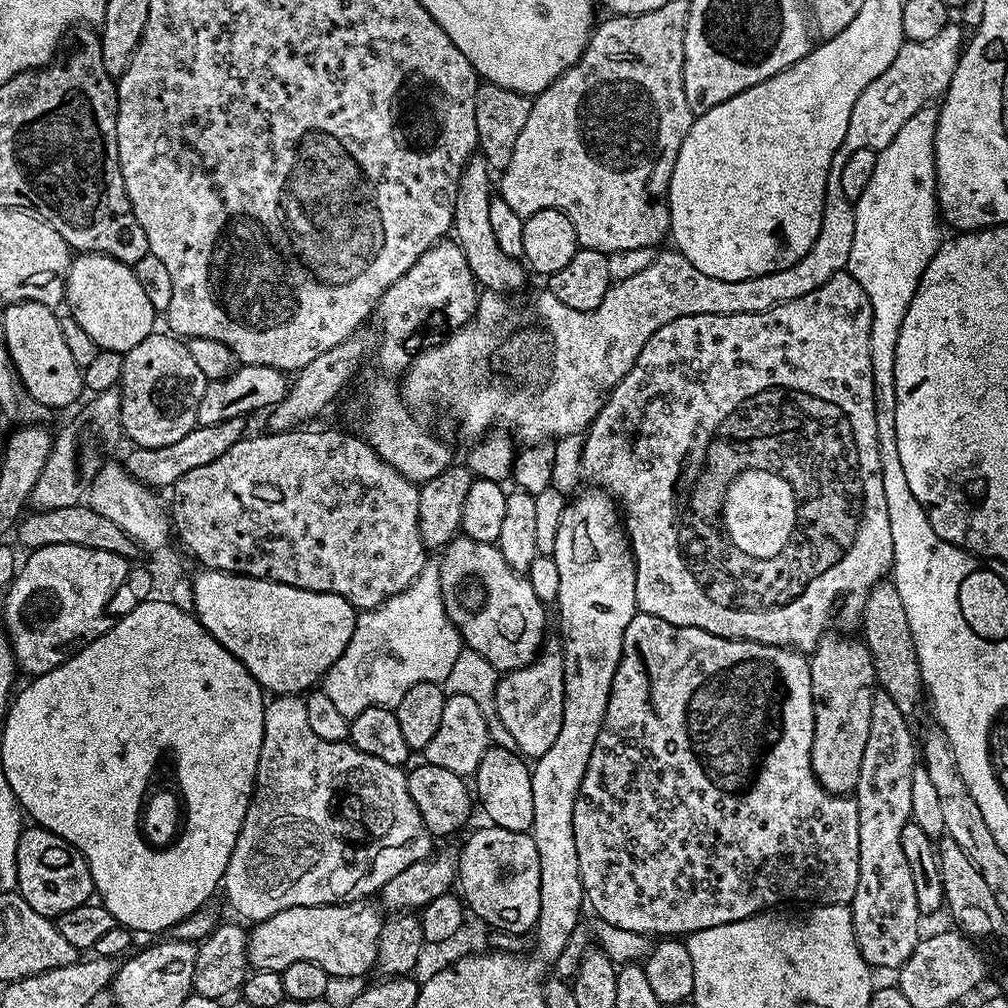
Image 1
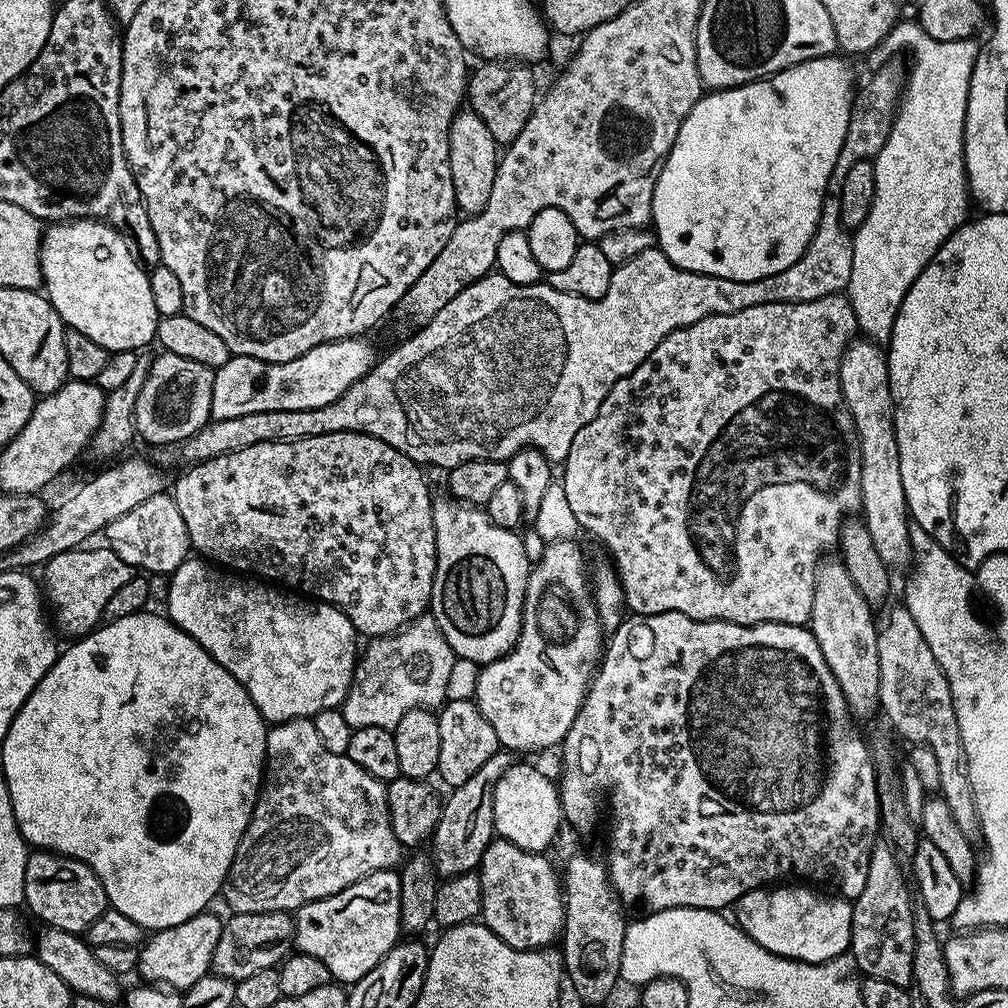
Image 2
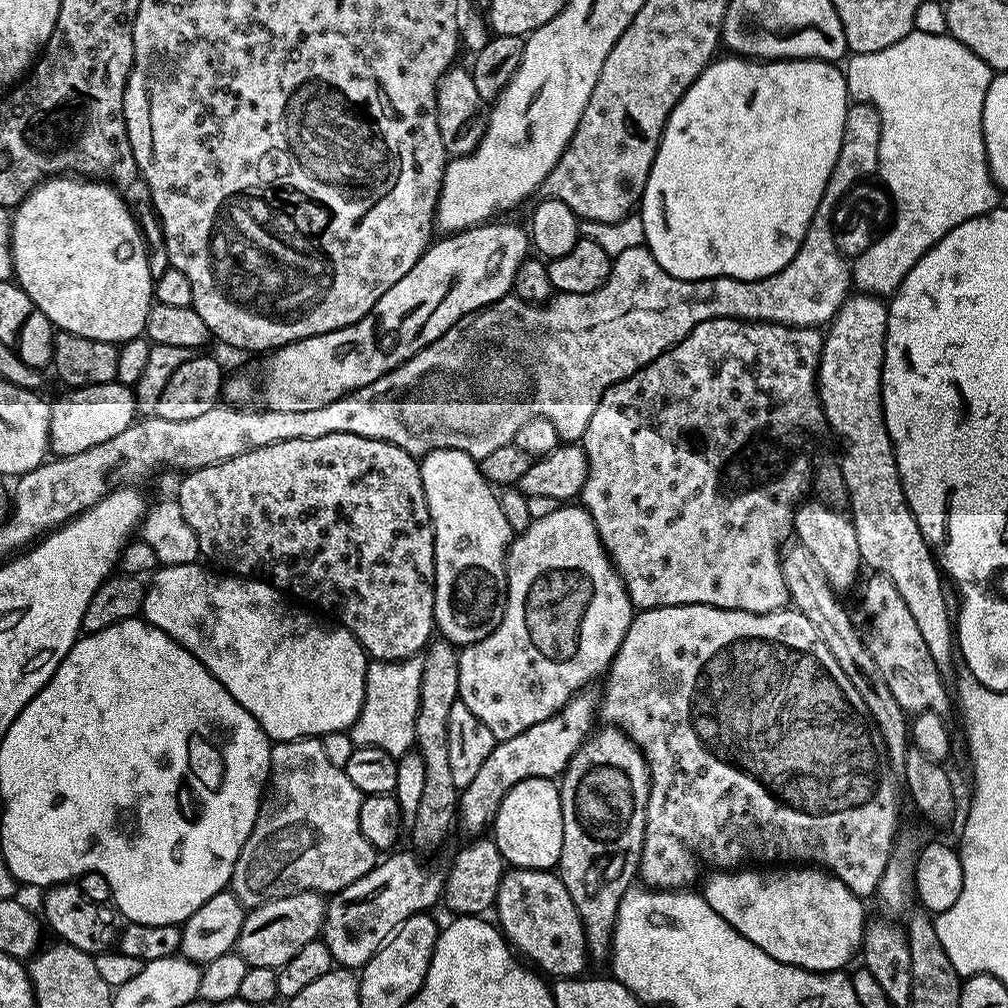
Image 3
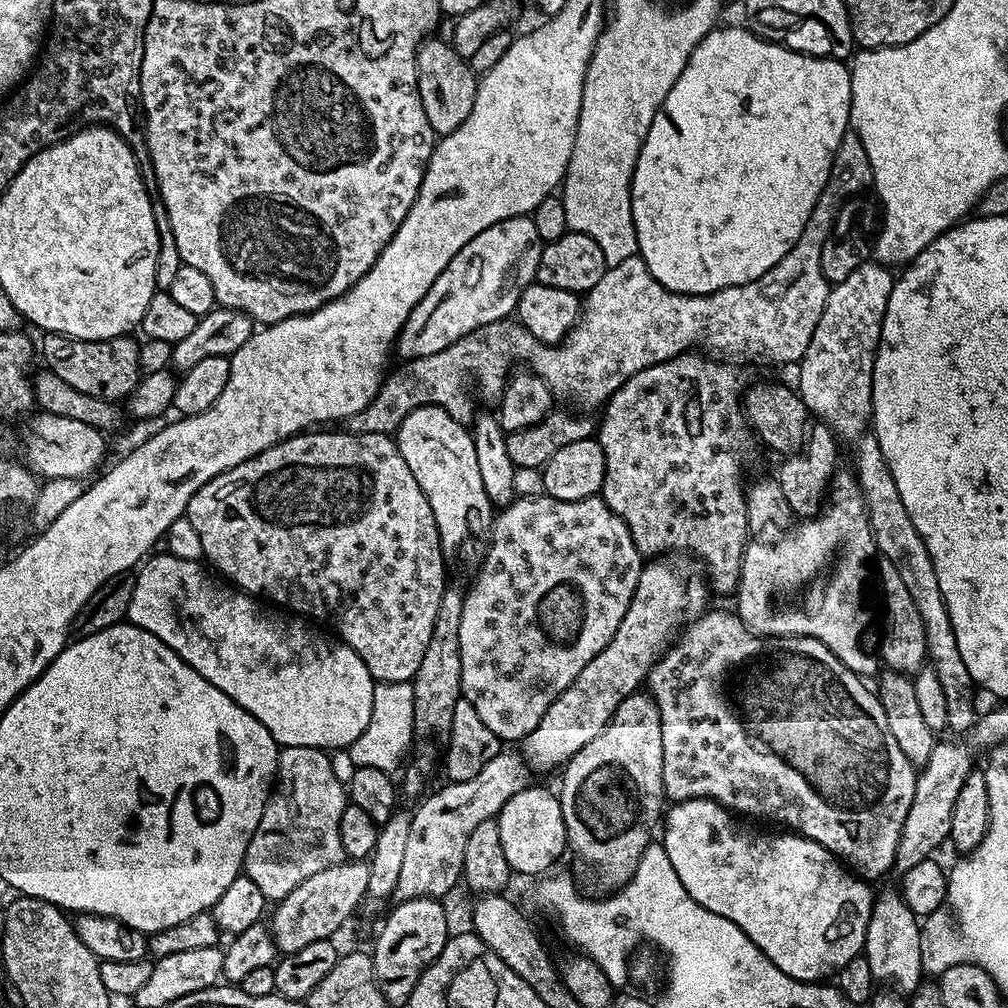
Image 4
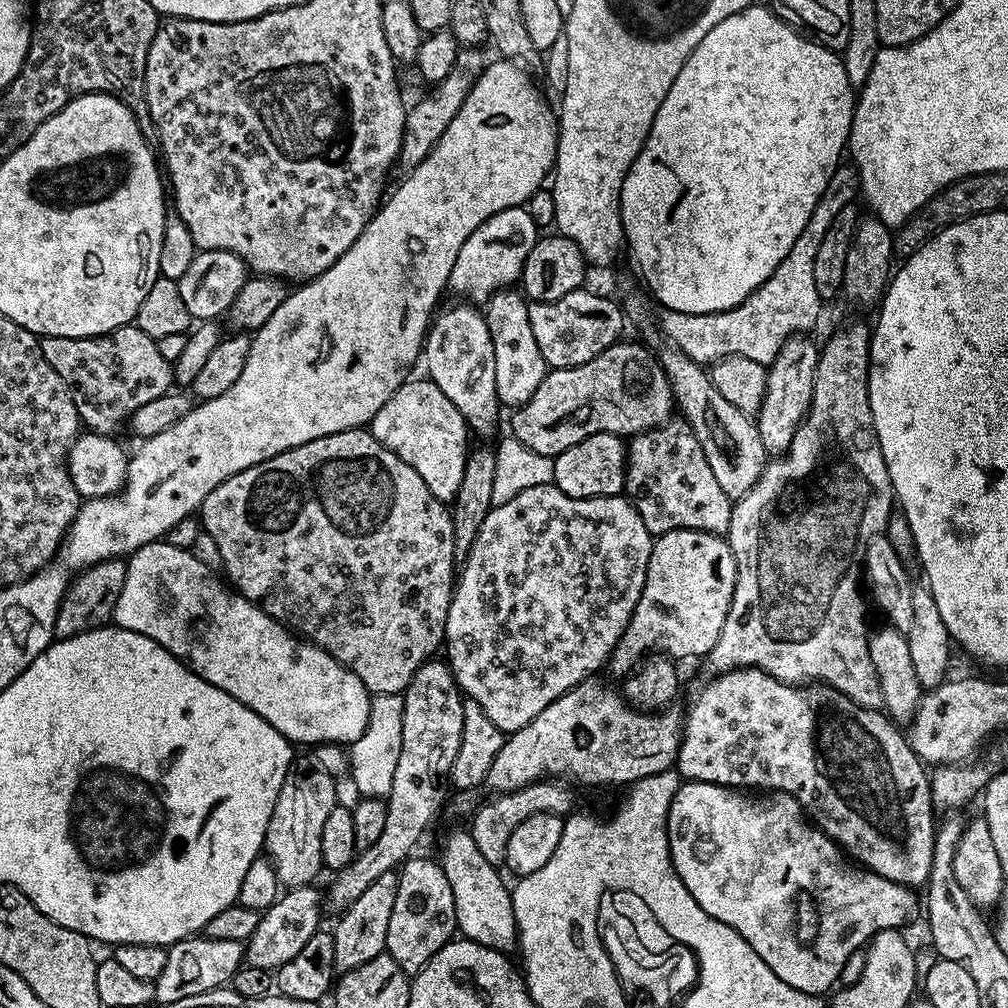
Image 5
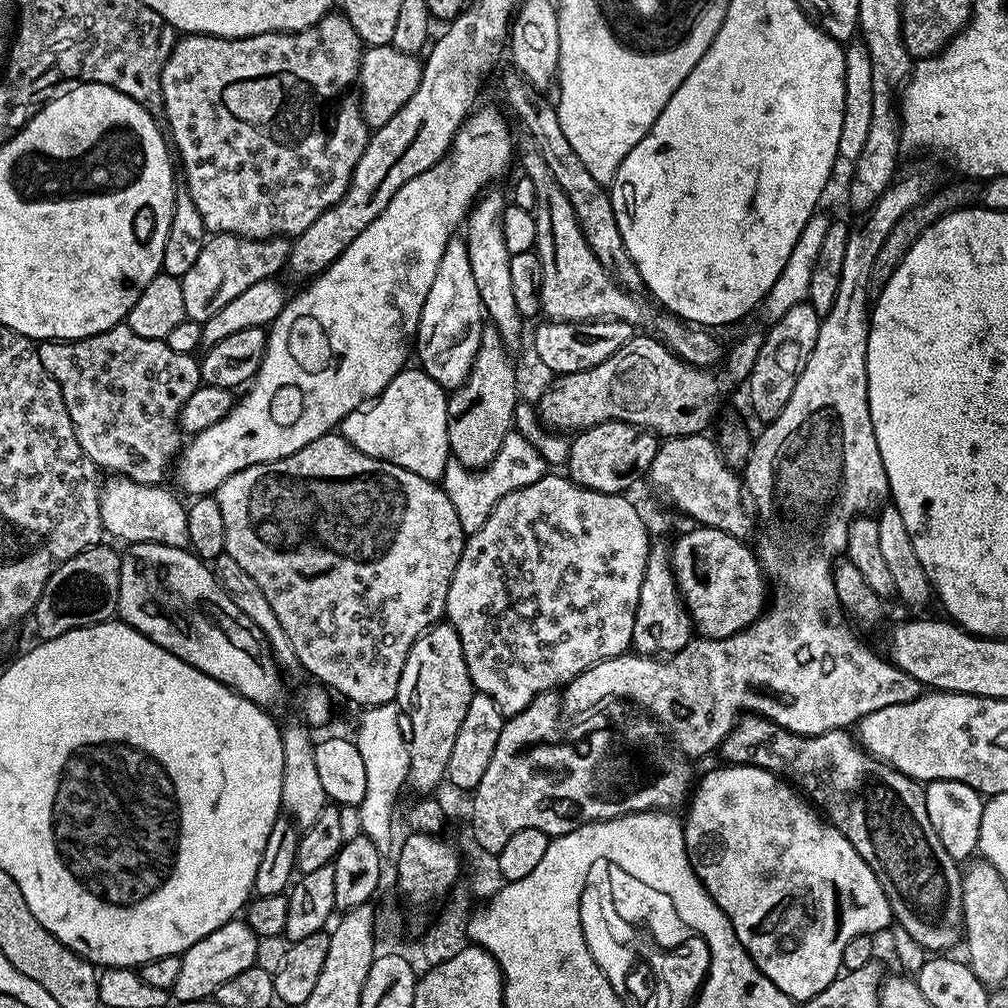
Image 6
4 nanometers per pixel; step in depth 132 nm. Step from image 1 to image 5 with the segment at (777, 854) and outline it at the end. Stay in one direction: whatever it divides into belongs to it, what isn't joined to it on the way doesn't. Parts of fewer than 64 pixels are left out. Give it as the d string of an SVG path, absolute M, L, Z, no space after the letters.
M733 668L713 677L713 680L689 702L688 713L685 711L682 716L680 749L676 755L674 768L685 781L710 782L737 790L771 790L790 794L800 803L801 808L810 817L811 823L815 824L821 832L825 832L831 840L836 841L853 861L859 862L867 871L878 874L890 882L905 884L907 888L913 890L919 889L919 884L920 887L927 885L928 875L932 870L937 827L934 820L932 822L934 809L930 776L924 761L918 759L909 746L905 733L893 724L883 711L858 706L849 696L843 696L837 688L829 688L823 682L812 682L807 686L783 684L761 668Z

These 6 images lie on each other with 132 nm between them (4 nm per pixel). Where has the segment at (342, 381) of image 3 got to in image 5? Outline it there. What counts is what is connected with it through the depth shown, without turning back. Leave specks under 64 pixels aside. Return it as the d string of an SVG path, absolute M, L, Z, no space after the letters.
M527 207L507 208L494 214L458 250L458 258L454 258L454 270L448 279L448 288L460 295L461 301L472 306L483 306L493 294L515 285L522 274L522 266L526 262L526 254L536 244L538 229L534 218L530 218Z

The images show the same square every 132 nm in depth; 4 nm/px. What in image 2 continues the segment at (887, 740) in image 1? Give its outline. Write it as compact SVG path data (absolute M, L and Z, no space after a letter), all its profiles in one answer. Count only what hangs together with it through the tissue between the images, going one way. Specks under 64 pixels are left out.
M877 843L870 854L870 866L866 872L866 890L862 890L862 894L858 894L858 898L852 904L850 955L856 959L856 967L864 976L883 978L885 982L894 982L894 986L908 988L912 984L912 967L914 966L912 957L914 954L914 896L910 891L909 877L905 869L903 872L900 868L903 868L902 862L887 843Z

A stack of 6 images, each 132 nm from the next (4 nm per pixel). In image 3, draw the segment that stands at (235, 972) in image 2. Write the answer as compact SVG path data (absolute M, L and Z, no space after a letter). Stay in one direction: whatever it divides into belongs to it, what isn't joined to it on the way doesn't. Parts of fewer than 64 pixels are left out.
M296 892L293 896L260 904L245 915L235 951L240 953L249 968L270 966L279 970L298 954L298 950L302 950L302 946L306 946L306 942L323 933L325 907L325 897L319 892Z

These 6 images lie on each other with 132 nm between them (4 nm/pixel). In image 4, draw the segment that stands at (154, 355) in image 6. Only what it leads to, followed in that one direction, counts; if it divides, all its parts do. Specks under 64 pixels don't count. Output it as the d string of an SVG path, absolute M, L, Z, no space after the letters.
M44 332L42 338L44 341L39 341L38 352L44 355L47 371L58 374L58 378L62 378L62 382L67 382L69 386L74 386L74 390L82 390L82 394L91 394L94 398L102 398L103 400L111 400L113 402L123 401L136 391L136 387L141 382L142 373L140 370L140 344L137 341L132 341L131 335L125 334L123 336L115 336L114 338L106 338L105 340L83 340L82 338L74 338L73 336L66 336L62 332Z

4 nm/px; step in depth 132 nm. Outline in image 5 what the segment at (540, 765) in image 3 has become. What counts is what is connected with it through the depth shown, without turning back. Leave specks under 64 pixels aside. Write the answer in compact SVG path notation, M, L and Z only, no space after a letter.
M683 528L655 537L642 594L610 657L613 674L627 677L652 653L663 654L677 662L691 656L707 657L722 634L735 585L734 554L723 535Z

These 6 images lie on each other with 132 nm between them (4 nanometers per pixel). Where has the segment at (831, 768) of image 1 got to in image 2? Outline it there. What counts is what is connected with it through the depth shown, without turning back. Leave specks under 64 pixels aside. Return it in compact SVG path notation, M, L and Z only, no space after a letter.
M832 559L821 563L816 569L810 627L822 650L822 658L826 658L826 666L830 666L846 698L849 712L856 718L872 716L880 708L878 624L874 616L872 620L874 608L862 598L844 563L839 559Z

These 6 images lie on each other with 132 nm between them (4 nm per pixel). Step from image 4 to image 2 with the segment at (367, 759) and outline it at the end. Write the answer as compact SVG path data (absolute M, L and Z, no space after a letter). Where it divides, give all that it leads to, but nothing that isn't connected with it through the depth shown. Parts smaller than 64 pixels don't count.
M425 614L404 625L399 632L392 636L378 636L371 641L368 649L359 653L356 661L356 673L352 676L352 684L342 705L346 722L355 730L366 726L393 729L402 714L415 708L436 710L445 703L449 695L448 683L452 680L452 667L458 664L458 657L452 651L450 642L440 632L440 627L431 614Z

